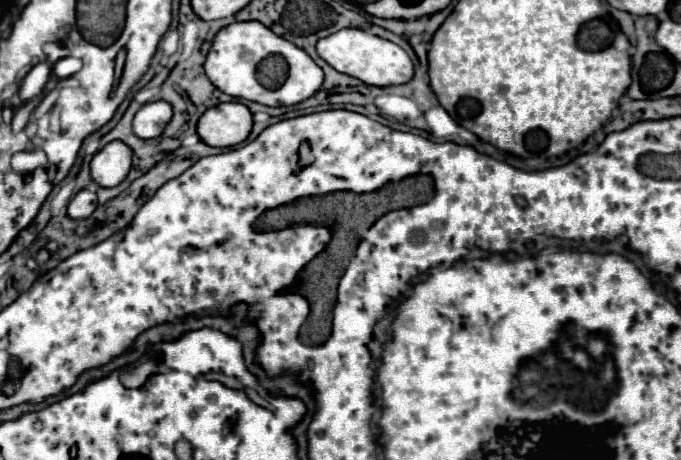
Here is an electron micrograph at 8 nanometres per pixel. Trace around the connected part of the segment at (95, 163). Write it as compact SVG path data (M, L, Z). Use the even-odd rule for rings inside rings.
M119 140L109 142L91 160L91 180L97 186L111 188L125 180L131 168L131 148Z

